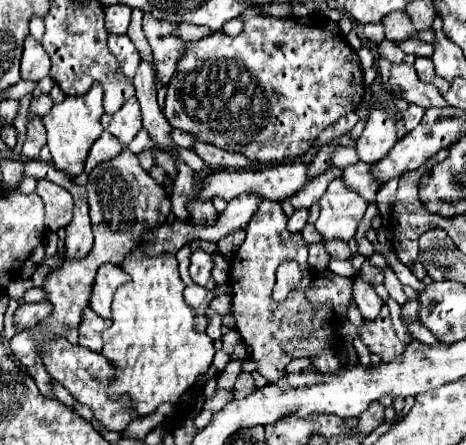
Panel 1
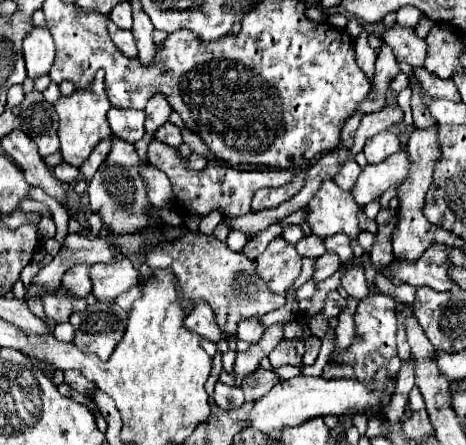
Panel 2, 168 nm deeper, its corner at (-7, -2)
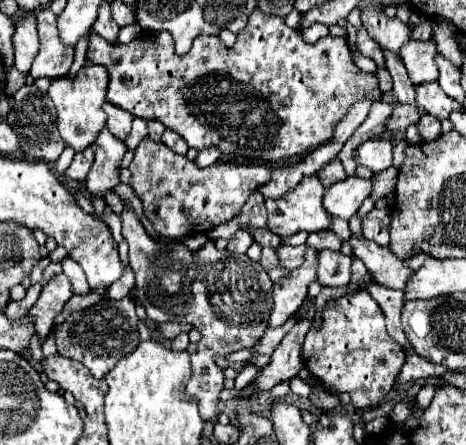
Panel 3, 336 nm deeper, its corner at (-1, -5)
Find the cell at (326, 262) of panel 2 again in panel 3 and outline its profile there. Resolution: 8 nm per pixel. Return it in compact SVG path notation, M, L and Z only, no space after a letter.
M306 247L306 257L304 263L294 269L290 275L280 277L274 287L272 287L272 299L274 299L274 311L270 317L270 327L280 327L284 325L290 315L302 305L308 285L316 279L314 269L316 269L316 249Z

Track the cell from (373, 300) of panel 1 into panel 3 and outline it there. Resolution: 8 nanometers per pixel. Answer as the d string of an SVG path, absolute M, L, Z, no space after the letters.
M318 251L318 269L316 277L322 285L342 287L350 283L350 257L340 251Z

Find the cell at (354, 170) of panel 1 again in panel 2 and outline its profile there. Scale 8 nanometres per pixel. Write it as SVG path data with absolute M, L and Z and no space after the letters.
M356 160L346 162L344 170L340 170L340 178L334 178L334 182L336 182L336 184L340 184L340 188L342 188L342 190L348 190L348 192L350 192L350 190L352 190L352 186L356 184L356 180L358 180L360 172L362 172L362 168L358 166L358 162L356 162Z

